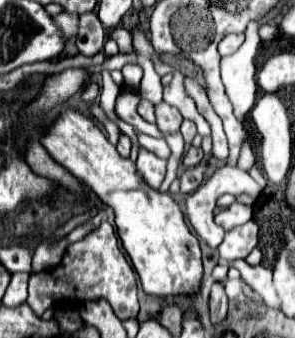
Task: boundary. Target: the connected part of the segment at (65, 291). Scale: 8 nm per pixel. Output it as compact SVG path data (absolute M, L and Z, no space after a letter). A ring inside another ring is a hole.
M101 223L97 229L87 233L81 241L71 243L57 267L51 271L33 273L29 277L29 297L27 305L37 313L43 315L49 307L55 307L63 299L73 301L95 301L107 299L115 311L115 315L125 321L139 311L137 303L137 277L131 263L125 259L123 251L119 249L117 235L111 223Z

